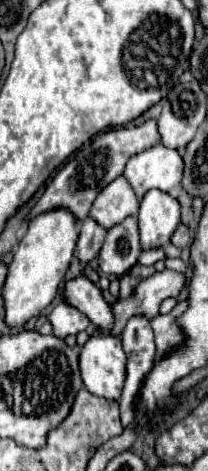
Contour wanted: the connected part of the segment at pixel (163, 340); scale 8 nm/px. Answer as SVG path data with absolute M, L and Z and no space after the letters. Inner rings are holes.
M180 302L174 306L174 310L166 316L158 314L154 320L152 320L152 328L154 328L154 334L156 334L156 358L164 356L166 352L170 352L174 346L178 346L182 342L182 332L176 324L176 316L180 316L184 310L188 308L188 302Z

